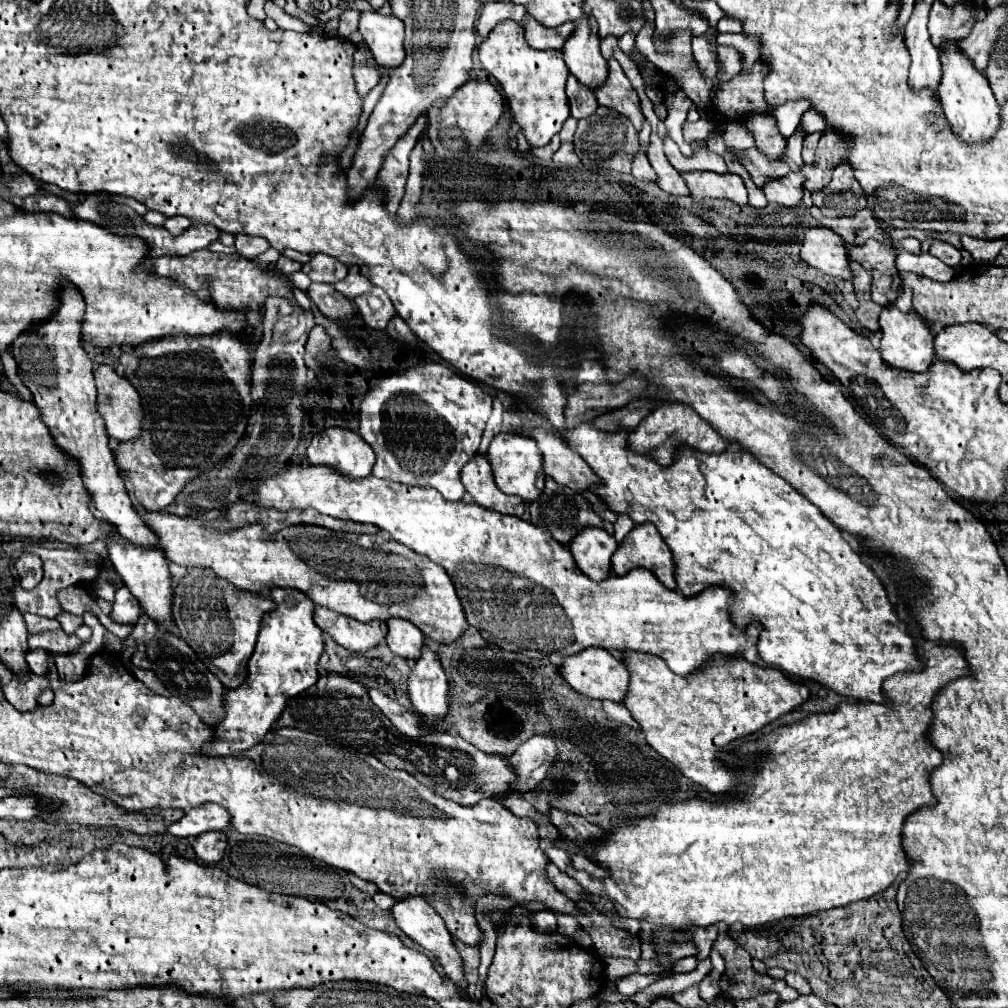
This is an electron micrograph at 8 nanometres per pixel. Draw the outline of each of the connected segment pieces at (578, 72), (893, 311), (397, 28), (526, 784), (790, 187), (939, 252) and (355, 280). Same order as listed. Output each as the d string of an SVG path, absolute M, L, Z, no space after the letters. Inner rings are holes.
M586 15L584 21L576 25L576 31L566 39L564 61L570 73L586 87L596 89L608 77L608 63L600 53L600 37L596 31L596 19Z
M894 305L886 307L880 315L880 331L882 331L880 355L890 367L904 369L904 371L914 371L914 373L928 371L932 359L936 357L936 353L934 353L934 335L922 323L918 313L902 313Z
M364 11L360 15L360 33L366 41L366 45L370 47L374 59L386 67L398 67L404 61L404 23L400 23L400 19L396 19L392 13L390 15L382 15L378 11Z
M534 735L524 745L516 749L508 763L516 769L516 783L512 783L512 791L528 793L532 791L544 777L550 765L556 761L556 741L548 735Z
M790 173L782 179L766 181L764 193L770 203L782 205L782 207L796 207L802 201L804 191L804 175L802 173Z
M932 241L930 253L932 253L934 257L938 257L940 261L944 261L946 265L950 265L950 267L956 267L956 265L960 263L960 259L962 259L960 251L958 251L954 245L944 243L944 241Z
M356 265L350 267L350 273L348 277L342 281L344 285L344 295L350 297L350 295L360 295L360 293L368 293L372 289L372 283L360 273L360 269Z

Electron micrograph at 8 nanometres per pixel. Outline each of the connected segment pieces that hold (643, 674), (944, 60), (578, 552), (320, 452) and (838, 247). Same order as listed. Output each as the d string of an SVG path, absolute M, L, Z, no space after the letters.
M624 651L622 661L630 673L628 691L622 703L640 725L646 743L688 779L712 793L730 791L738 783L738 777L732 771L726 771L728 767L716 759L724 745L766 727L810 697L806 685L792 681L783 671L760 667L742 657L731 659L715 654L705 661L696 675L686 677L672 673L656 655Z
M944 41L938 45L940 63L942 63L942 79L938 85L938 97L942 101L944 113L952 129L970 143L982 143L990 139L1000 125L1000 105L994 99L994 93L988 85L988 79L976 71L974 63L960 51L958 41Z
M586 527L568 543L568 549L584 575L592 581L602 581L610 575L610 557L618 543L602 527Z
M330 427L314 435L308 447L308 463L328 465L338 469L342 475L360 479L368 477L376 455L358 433L342 427Z
M812 225L804 233L800 257L820 269L822 273L838 279L852 279L852 269L850 269L850 259L846 245L840 235L830 231L828 227L822 225Z

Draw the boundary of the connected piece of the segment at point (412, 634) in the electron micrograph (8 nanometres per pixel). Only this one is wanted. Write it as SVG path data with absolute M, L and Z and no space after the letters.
M388 619L388 635L386 643L394 655L400 655L408 661L416 661L420 657L420 649L424 645L424 637L412 623L404 619Z

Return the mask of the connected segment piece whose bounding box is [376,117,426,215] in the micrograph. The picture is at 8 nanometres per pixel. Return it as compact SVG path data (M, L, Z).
M420 117L416 119L416 123L396 141L396 145L384 155L382 167L378 171L376 183L380 183L388 193L388 201L384 199L390 215L396 213L400 199L404 195L404 187L406 187L406 179L408 179L408 155L414 149L420 133L426 129L426 119Z

